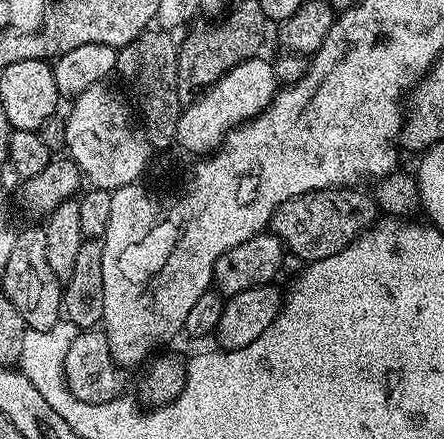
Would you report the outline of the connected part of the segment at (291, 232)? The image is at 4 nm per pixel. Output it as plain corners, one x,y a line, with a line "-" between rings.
334,188
331,190
312,190
303,196
295,196
279,208
275,208
273,218
270,219
268,229
281,241
290,255
302,258
302,263
318,262
327,256
335,256
343,248
347,248
355,241
357,235
364,234
379,218
379,207
372,197
360,194
357,188

